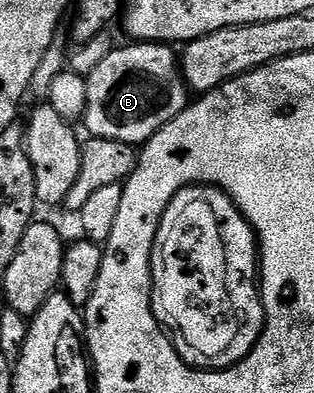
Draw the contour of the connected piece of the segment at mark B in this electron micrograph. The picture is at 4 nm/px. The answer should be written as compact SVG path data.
M144 41L128 45L103 56L93 72L88 72L83 124L94 139L143 145L163 125L185 111L191 102L191 92L181 73L178 52L172 46Z

